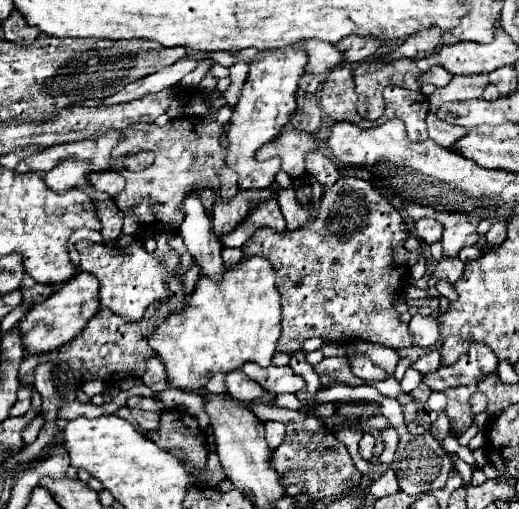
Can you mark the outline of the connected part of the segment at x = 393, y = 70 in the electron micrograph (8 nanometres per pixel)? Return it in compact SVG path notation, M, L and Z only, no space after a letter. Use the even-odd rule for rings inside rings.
M362 61L358 67L356 91L360 101L380 101L380 109L358 109L364 119L378 119L384 115L384 97L382 91L388 85L420 91L422 83L418 81L420 69L414 61L392 61L392 65L380 65L378 61ZM380 91L380 93L378 93Z

